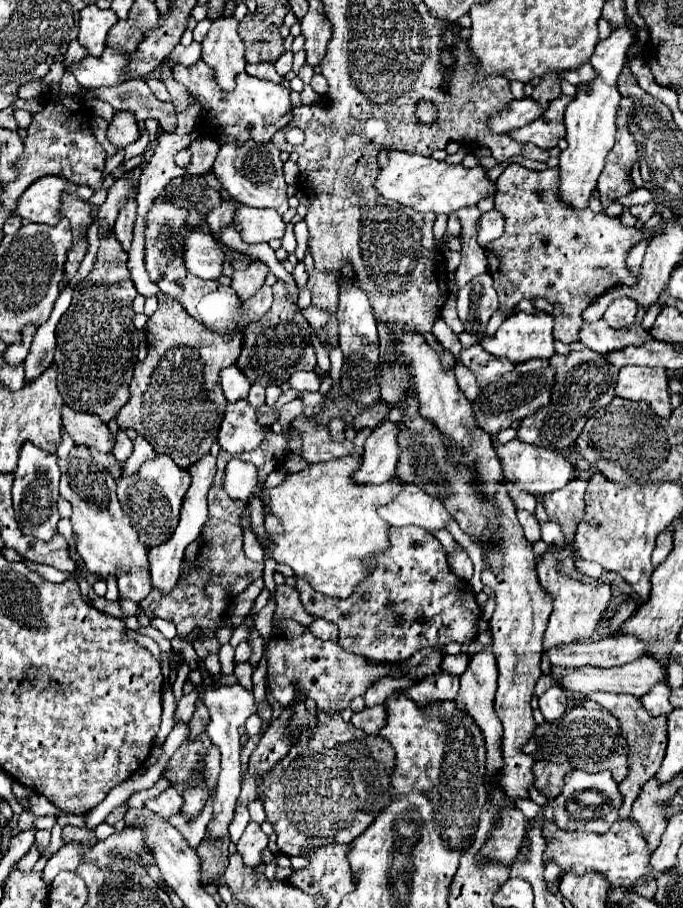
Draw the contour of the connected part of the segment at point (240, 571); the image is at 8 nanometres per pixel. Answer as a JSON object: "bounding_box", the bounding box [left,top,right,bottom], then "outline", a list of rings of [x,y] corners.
{"bounding_box":[140,451,262,639],"outline":[[[220,451],[218,455],[218,473],[216,479],[208,491],[208,521],[202,527],[200,533],[200,549],[194,561],[184,559],[182,561],[182,573],[180,581],[170,593],[162,593],[160,589],[152,587],[152,591],[140,601],[142,609],[154,611],[156,617],[168,619],[176,623],[176,637],[186,639],[194,627],[200,629],[218,629],[222,617],[226,617],[229,597],[240,595],[254,579],[262,577],[262,563],[250,561],[244,551],[242,551],[242,525],[240,525],[240,515],[242,509],[232,507],[232,499],[224,491],[224,467],[230,461],[230,453]]]}

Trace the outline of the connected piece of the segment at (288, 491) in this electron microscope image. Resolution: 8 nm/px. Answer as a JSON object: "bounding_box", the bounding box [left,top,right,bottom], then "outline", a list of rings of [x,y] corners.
{"bounding_box":[256,455,404,599],"outline":[[[346,455],[324,463],[310,463],[300,473],[286,475],[278,487],[260,493],[268,513],[278,517],[284,529],[278,537],[256,535],[264,553],[276,563],[292,567],[294,575],[310,583],[316,591],[336,599],[348,599],[354,587],[368,575],[364,569],[366,555],[384,553],[384,547],[388,547],[388,523],[378,517],[376,509],[392,501],[404,485],[398,477],[384,485],[356,485],[352,473],[358,461]]]}

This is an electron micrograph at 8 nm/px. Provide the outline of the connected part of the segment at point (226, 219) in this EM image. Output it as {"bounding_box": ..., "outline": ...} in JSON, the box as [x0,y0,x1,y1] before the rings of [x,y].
{"bounding_box":[206,197,236,239],"outline":[[[228,197],[228,199],[222,199],[220,207],[210,209],[210,211],[206,213],[206,221],[208,221],[208,225],[210,225],[212,235],[216,235],[216,239],[220,239],[220,229],[232,223],[234,211],[236,211],[236,203]]]}

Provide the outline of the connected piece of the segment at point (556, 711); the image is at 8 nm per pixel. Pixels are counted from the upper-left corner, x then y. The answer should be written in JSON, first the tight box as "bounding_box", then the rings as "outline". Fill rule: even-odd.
{"bounding_box":[538,687,568,721],"outline":[[[550,687],[540,699],[538,699],[538,705],[540,705],[540,711],[544,715],[546,721],[556,721],[560,719],[566,709],[568,709],[568,697],[566,697],[566,691],[560,689],[560,687]]]}

